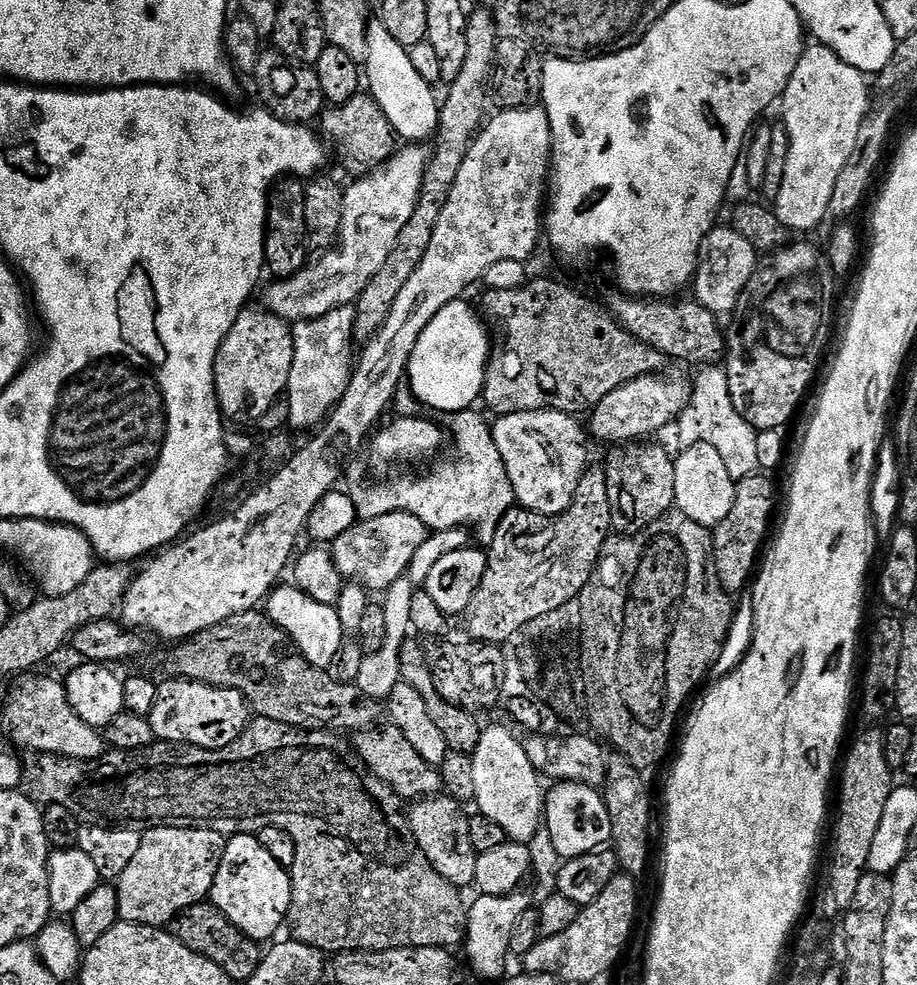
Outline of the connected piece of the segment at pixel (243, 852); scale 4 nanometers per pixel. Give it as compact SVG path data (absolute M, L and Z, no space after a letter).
M259 835L233 836L225 843L210 900L238 931L257 942L271 941L271 936L280 927L283 929L288 919L291 906L289 869L274 862L266 846L262 846Z

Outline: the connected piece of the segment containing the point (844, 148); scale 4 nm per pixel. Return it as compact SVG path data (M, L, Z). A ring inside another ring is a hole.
M819 42L805 47L798 66L794 66L794 74L782 97L782 126L788 131L790 154L786 158L786 174L782 174L782 190L778 190L774 201L776 216L785 227L796 232L808 232L820 223L825 223L830 206L830 194L834 194L834 182L838 182L842 166L846 166L847 159L854 153L859 127L870 112L868 84L864 80L867 80L865 73L854 70L854 66L842 62L838 54L834 54Z

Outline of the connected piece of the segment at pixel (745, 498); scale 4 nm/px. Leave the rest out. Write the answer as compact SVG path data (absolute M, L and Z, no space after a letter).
M757 474L737 481L734 504L726 518L716 525L712 532L714 576L729 594L737 594L736 592L742 591L744 587L747 589L757 571L758 557L765 547L764 534L768 530L768 522L774 508L774 486L768 478L771 477Z

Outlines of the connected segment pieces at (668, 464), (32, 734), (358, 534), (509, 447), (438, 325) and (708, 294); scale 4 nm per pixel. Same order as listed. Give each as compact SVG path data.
M629 442L611 449L608 464L603 465L604 481L610 498L612 532L621 536L633 536L642 530L659 525L673 511L674 470L673 453L659 448L656 442Z
M40 674L17 679L4 708L4 728L12 735L13 745L21 744L28 752L45 752L75 760L98 760L106 751L106 740L97 729L86 726L68 701L63 683L47 680Z
M409 512L382 514L353 524L350 530L331 541L330 551L345 581L359 582L369 593L384 594L394 582L405 577L418 546L422 546L429 535L430 529Z
M558 410L520 412L495 419L492 438L506 466L516 501L527 511L560 516L572 505L578 482L590 462L585 429L576 421L573 415Z
M463 299L455 300L438 310L430 326L422 330L408 359L406 384L412 387L413 394L426 407L436 412L455 414L469 411L475 405L472 403L481 399L484 388L484 371L490 353L488 332L484 329L485 321L478 315L477 309L464 303Z
M717 226L700 247L700 261L694 277L694 299L708 312L731 314L758 267L758 253L731 226Z

